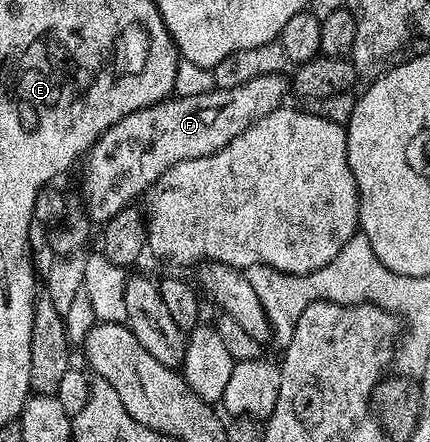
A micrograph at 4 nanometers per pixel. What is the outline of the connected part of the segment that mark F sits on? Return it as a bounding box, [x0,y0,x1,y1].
[82,73,288,223]

